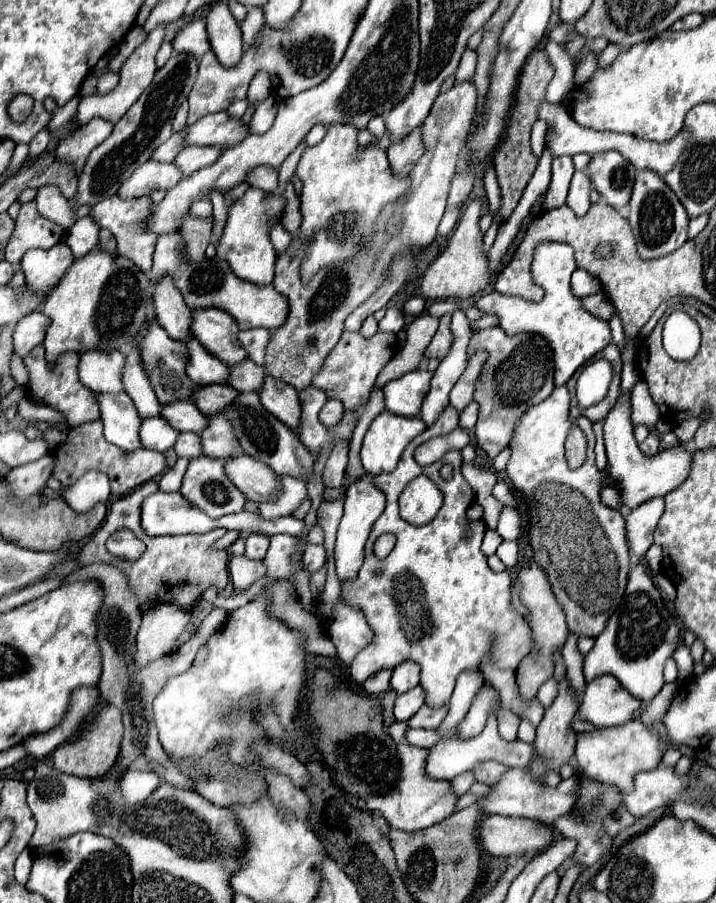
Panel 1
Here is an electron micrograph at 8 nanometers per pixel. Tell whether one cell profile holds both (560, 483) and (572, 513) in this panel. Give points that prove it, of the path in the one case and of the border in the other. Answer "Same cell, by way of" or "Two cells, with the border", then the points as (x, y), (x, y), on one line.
Same cell, by way of (566, 498)

